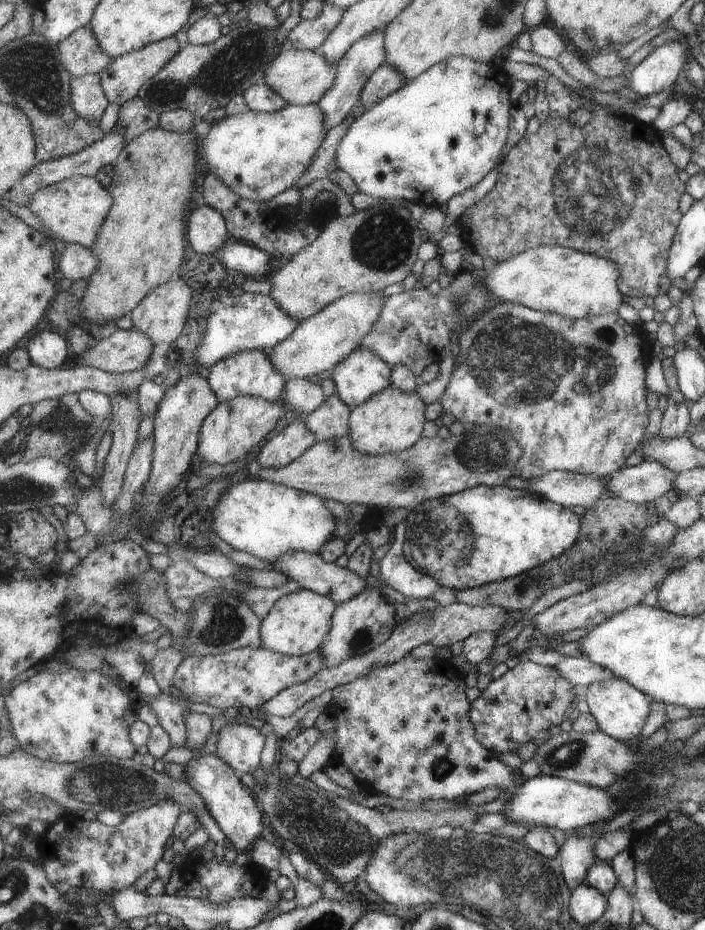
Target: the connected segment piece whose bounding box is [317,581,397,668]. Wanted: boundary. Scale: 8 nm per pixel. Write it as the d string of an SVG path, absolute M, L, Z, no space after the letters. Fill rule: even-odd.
M372 581L357 596L337 604L332 620L329 621L329 633L317 649L317 654L321 654L323 667L331 668L347 658L367 654L369 650L373 650L389 638L389 634L395 629L394 622L397 616L396 605L389 595L389 591Z

